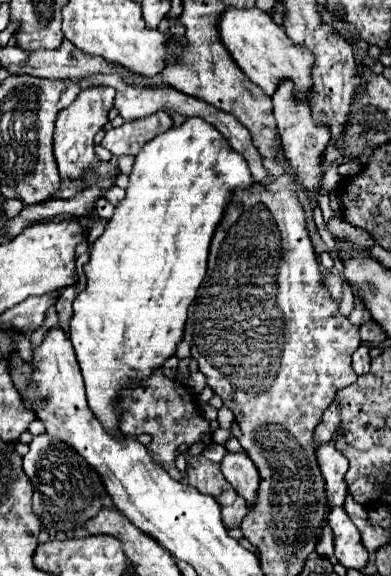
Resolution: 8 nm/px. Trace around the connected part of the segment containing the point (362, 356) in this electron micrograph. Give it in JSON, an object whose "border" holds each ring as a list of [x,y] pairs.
{"border":[[[361,344],[355,354],[353,354],[353,370],[361,376],[361,374],[367,374],[369,372],[369,362],[371,362],[371,356],[369,356],[369,348],[365,344]]]}

